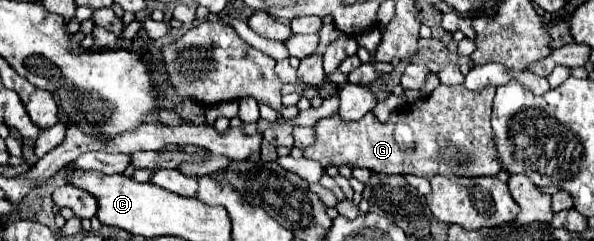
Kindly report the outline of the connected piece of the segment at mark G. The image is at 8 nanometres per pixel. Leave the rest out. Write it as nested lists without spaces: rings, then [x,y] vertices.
[[[439,85],[433,93],[429,93],[421,103],[409,105],[409,113],[393,111],[385,123],[377,121],[373,113],[367,113],[359,121],[341,121],[337,115],[317,121],[315,133],[317,141],[303,151],[303,157],[319,161],[323,169],[329,165],[349,165],[349,167],[367,167],[375,173],[413,173],[419,177],[441,175],[497,175],[501,171],[497,163],[497,151],[493,145],[491,131],[491,103],[493,103],[495,87],[485,87],[481,91],[467,91],[463,85]]]

